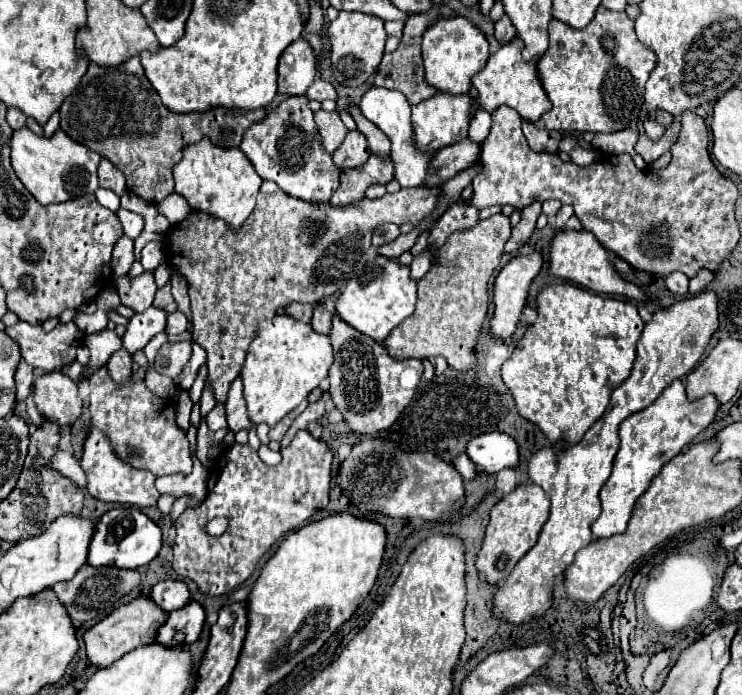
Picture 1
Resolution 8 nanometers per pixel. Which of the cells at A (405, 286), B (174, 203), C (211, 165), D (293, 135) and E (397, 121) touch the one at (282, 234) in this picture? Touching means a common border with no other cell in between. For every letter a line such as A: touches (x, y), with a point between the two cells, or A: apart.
A: touches (352, 276)
B: touches (184, 218)
C: touches (226, 220)
D: touches (293, 196)
E: touches (413, 187)

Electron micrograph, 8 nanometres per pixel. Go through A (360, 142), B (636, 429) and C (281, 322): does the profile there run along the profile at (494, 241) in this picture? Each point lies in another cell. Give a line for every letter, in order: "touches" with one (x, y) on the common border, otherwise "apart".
A: apart
B: apart
C: apart

